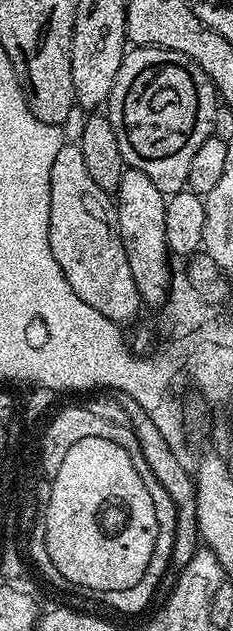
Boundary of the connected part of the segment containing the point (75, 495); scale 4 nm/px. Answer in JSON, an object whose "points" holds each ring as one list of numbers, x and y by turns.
{"points":[[87,437,67,452,63,465,59,465,59,473,55,473,48,484,43,518,46,523,46,549,53,566,79,584,125,587,125,583,138,583,147,569,147,561,151,561,157,540,155,505,151,505,151,497,126,450,111,441]]}

